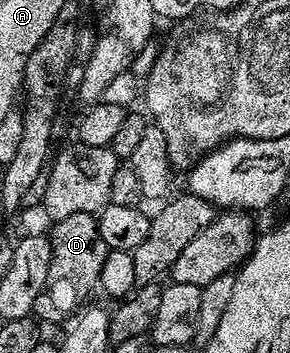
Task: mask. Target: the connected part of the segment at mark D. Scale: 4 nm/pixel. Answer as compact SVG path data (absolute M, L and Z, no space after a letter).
M91 213L68 214L68 218L57 221L48 232L52 246L52 262L48 266L46 291L36 309L43 321L57 316L77 313L87 303L90 291L98 288L100 270L104 270L104 258L108 251L104 238L100 238L98 221Z

